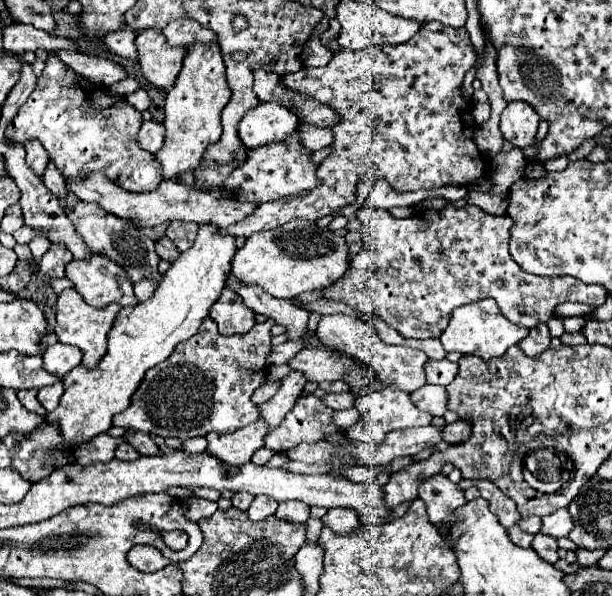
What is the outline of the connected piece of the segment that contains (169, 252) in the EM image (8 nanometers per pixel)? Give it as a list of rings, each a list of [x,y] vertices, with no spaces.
[[[161,236],[161,238],[155,242],[155,252],[157,252],[163,260],[169,260],[169,262],[175,262],[175,260],[179,258],[177,246],[175,246],[167,236]]]

